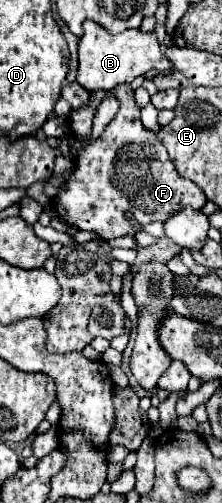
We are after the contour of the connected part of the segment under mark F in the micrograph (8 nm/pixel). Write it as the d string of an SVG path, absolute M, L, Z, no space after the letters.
M120 85L112 93L92 93L92 99L82 109L72 109L68 115L68 127L76 137L88 137L92 133L92 119L104 97L114 97L120 101L120 109L108 123L104 133L88 143L84 151L74 159L74 169L64 185L64 189L54 199L54 211L58 217L82 231L94 231L102 239L114 239L130 235L134 231L126 213L132 213L136 225L146 225L152 221L166 221L184 207L202 209L206 203L204 191L188 179L182 179L164 145L156 133L148 131L140 123L140 109L134 105L134 93L130 85Z

